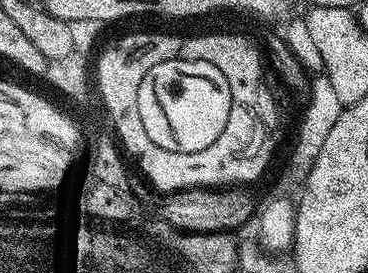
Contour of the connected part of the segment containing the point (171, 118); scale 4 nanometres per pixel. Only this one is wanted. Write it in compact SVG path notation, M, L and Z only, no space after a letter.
M199 61L168 62L165 66L156 66L141 87L141 115L145 119L145 127L157 142L170 149L193 150L194 147L205 146L207 138L217 140L227 123L229 108L231 92L228 82L212 64Z

